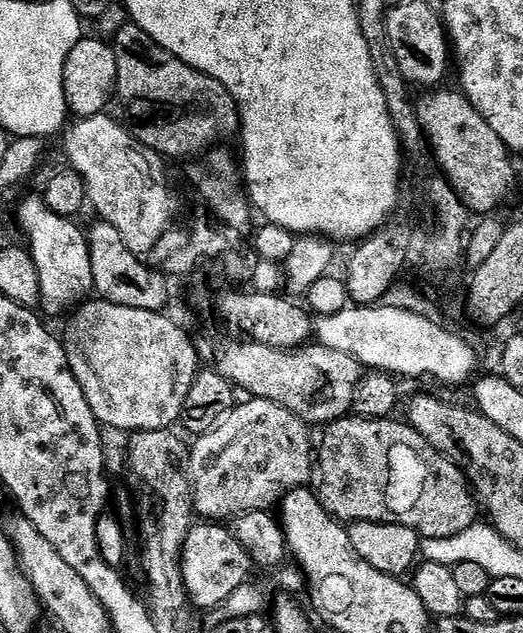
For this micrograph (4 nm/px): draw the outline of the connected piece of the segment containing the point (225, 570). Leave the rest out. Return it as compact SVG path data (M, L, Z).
M194 524L188 530L188 538L180 549L180 571L186 584L188 600L197 611L207 612L222 604L254 570L254 563L246 548L234 540L232 531L224 524Z

